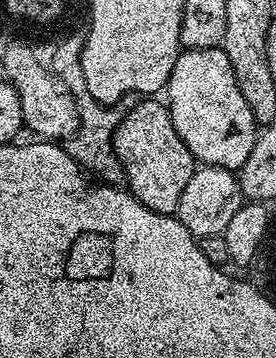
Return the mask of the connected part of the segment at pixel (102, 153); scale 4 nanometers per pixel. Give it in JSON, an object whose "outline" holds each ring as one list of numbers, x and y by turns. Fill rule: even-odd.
{"outline":[[85,34,70,35,67,39,59,41,58,48,54,51,54,56,48,59,53,74,68,88,70,95,76,100,81,112,78,131,65,140,64,146,66,152,76,160,83,171,89,173,95,180,98,178,97,182,99,184,107,187,125,188,126,174,114,152,114,130,118,128,123,112,121,110,117,111,119,108,114,105,106,106,101,103,95,103,86,94,84,69,82,68,82,46,85,43]]}

